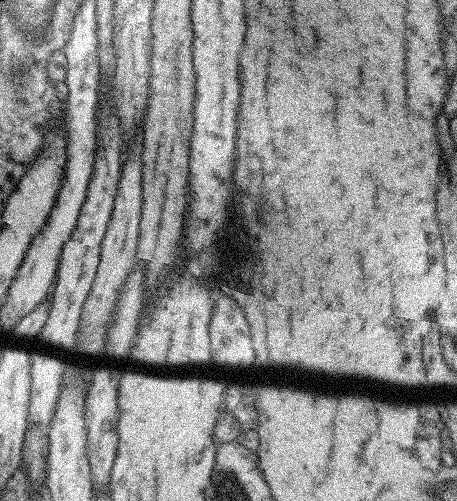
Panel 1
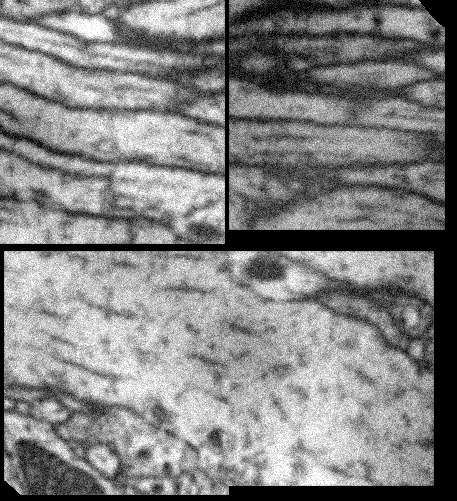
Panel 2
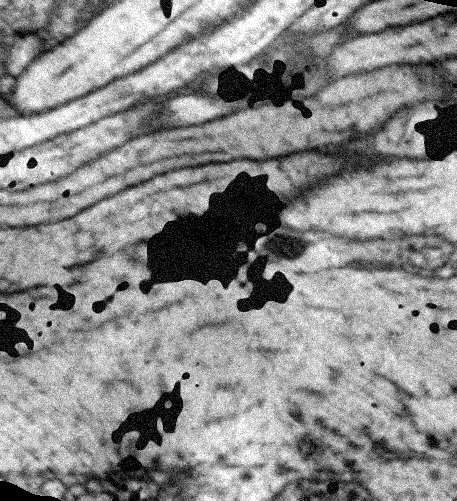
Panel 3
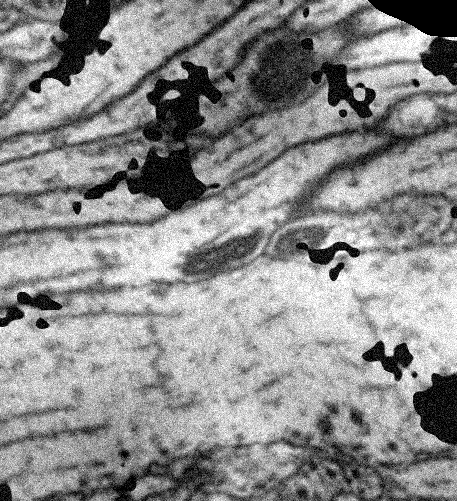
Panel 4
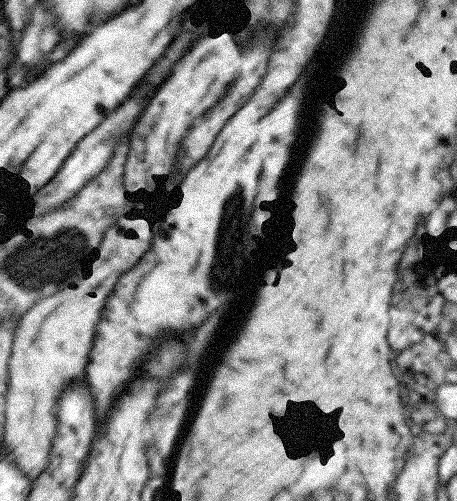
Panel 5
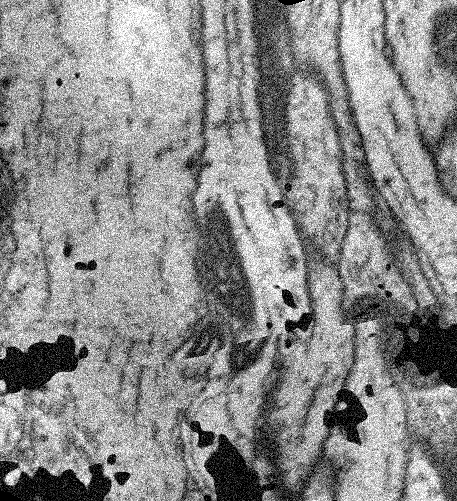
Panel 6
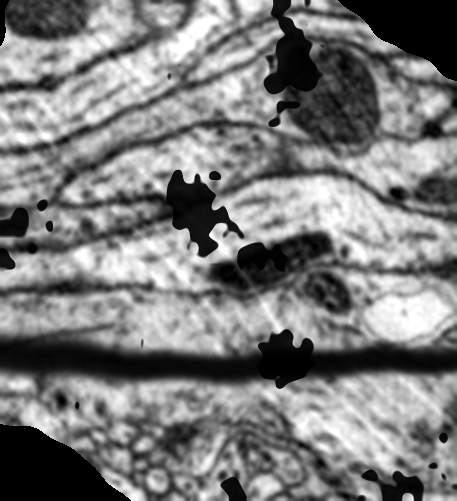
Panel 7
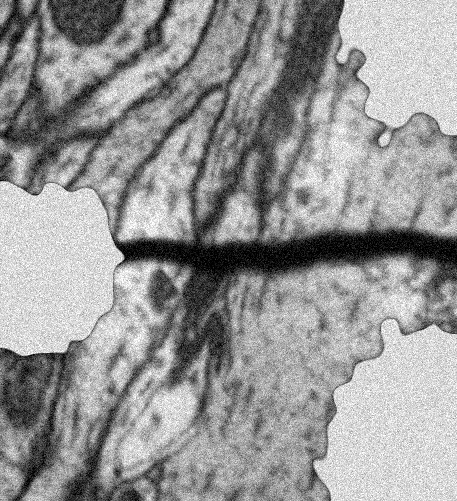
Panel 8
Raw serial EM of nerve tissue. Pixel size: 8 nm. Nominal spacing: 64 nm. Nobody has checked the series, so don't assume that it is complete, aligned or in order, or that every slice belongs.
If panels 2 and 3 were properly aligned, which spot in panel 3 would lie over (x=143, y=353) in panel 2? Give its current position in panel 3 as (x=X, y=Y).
(x=208, y=390)

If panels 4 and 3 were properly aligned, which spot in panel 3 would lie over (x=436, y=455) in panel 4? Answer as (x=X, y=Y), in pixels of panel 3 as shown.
(x=409, y=457)

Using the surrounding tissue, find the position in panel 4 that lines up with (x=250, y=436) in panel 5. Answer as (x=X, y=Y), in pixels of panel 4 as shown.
(x=435, y=318)

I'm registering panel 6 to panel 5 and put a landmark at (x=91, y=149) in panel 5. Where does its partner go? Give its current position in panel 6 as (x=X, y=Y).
(x=384, y=221)

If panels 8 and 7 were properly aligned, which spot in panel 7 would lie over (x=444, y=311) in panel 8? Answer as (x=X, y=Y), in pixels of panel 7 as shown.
(x=219, y=445)

